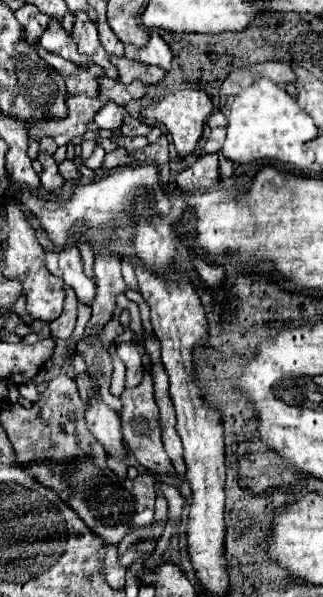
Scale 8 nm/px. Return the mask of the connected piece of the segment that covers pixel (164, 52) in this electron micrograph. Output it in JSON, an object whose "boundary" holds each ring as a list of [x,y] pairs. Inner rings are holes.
{"boundary":[[[152,32],[150,34],[150,42],[142,48],[138,46],[130,46],[126,44],[124,46],[126,50],[126,56],[132,58],[132,60],[140,60],[144,64],[154,64],[154,66],[160,66],[164,70],[170,68],[170,60],[172,60],[172,52],[170,48],[166,46],[166,42],[160,38],[158,32]]]}

